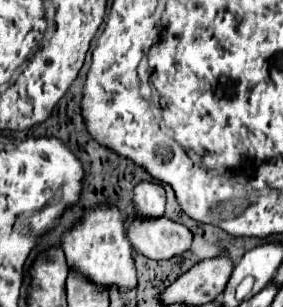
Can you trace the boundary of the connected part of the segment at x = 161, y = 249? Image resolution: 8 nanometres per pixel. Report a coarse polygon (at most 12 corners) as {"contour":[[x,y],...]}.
{"contour":[[127,210],[127,236],[151,260],[185,252],[193,238],[165,216]]}

